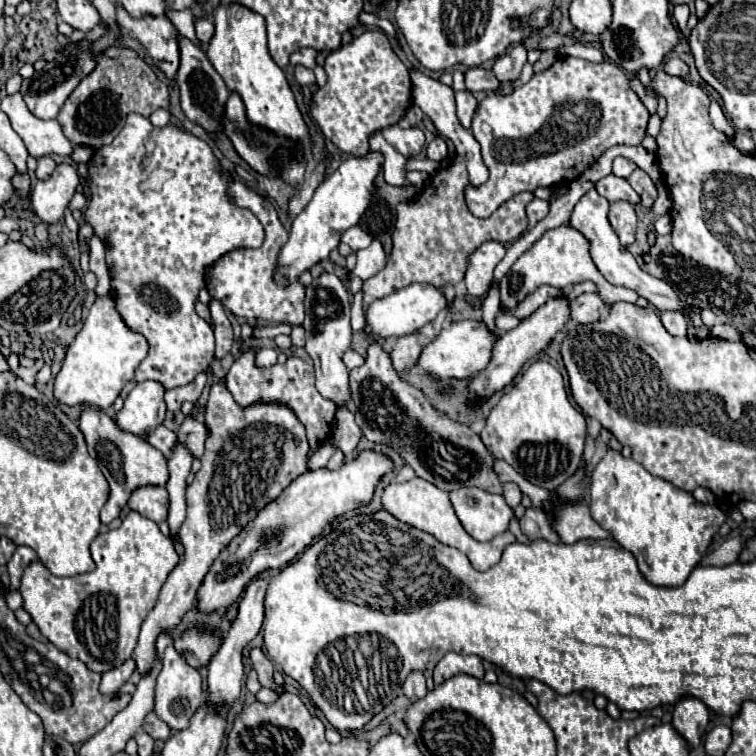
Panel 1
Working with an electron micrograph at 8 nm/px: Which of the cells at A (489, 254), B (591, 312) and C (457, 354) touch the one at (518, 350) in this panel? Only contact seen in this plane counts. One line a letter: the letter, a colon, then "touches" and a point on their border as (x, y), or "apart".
A: apart
B: touches (569, 311)
C: touches (490, 360)

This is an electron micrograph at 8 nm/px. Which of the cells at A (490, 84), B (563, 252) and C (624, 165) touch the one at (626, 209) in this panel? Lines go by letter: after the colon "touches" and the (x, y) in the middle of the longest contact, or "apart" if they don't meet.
A: apart
B: apart
C: apart

